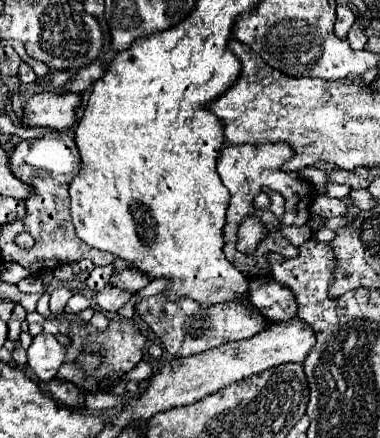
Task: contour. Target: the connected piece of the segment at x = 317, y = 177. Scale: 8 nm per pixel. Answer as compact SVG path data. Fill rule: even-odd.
M311 166L311 168L303 168L303 170L299 172L299 176L307 178L307 182L311 182L311 184L315 184L315 186L327 182L327 174L325 174L323 170L315 168L315 166Z

